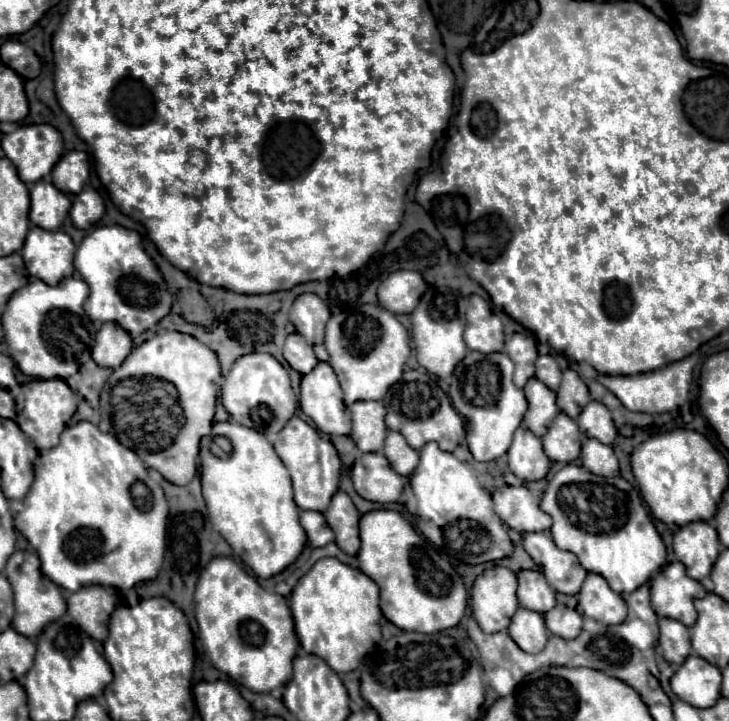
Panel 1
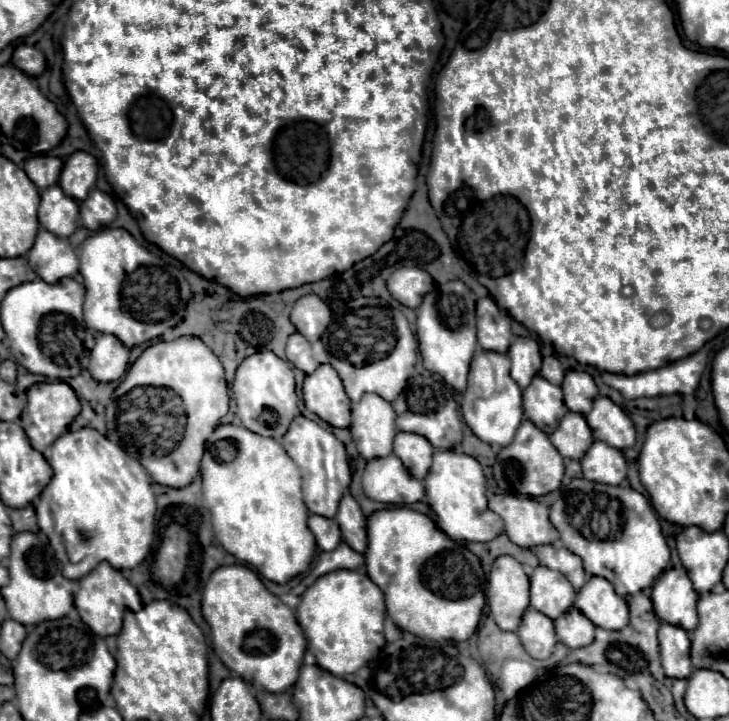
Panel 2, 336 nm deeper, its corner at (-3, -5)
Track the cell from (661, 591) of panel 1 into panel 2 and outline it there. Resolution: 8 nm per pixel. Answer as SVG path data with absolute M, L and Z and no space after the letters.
M684 567L666 569L652 589L652 603L656 615L686 631L692 631L698 625L696 613L698 593L692 589L690 577Z

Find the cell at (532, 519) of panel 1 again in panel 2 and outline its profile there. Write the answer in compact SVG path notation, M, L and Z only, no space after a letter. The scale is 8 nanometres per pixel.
M492 495L488 507L504 519L506 535L520 547L554 543L558 539L558 531L548 519L548 507L532 497Z

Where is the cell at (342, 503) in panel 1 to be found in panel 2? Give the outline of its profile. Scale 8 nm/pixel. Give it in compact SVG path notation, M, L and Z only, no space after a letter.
M346 493L340 501L338 513L334 517L340 525L342 539L358 553L366 551L366 517L360 505L354 501L350 493Z

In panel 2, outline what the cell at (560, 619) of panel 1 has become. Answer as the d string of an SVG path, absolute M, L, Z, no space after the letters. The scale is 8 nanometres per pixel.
M570 607L564 615L554 619L556 637L570 649L586 647L594 641L594 623L590 623L576 607Z

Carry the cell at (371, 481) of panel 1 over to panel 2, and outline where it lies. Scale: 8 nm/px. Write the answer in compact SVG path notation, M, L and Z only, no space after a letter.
M396 455L372 459L362 475L362 485L366 497L380 503L410 505L424 499L422 481L414 479Z

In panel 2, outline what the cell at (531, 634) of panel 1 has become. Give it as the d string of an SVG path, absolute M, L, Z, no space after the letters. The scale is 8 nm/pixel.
M528 609L518 627L518 637L526 649L526 653L534 659L548 659L556 645L552 619L542 615L540 611Z

